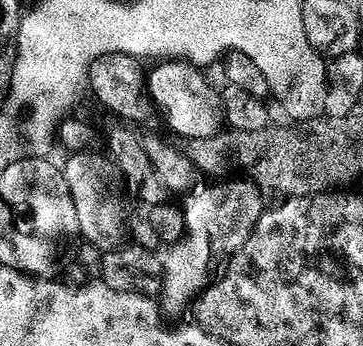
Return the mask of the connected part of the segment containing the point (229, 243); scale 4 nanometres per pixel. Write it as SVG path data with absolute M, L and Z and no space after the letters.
M241 177L214 182L217 183L214 187L201 185L192 192L193 204L184 208L185 238L180 243L172 244L161 261L165 270L165 284L161 287L160 298L163 303L165 299L166 308L181 307L185 302L188 304L196 300L211 282L209 266L213 263L213 255L234 255L239 245L251 237L251 229L255 229L261 214L267 209L260 189L249 179L237 178Z

